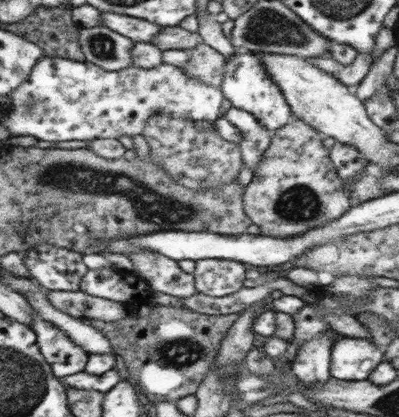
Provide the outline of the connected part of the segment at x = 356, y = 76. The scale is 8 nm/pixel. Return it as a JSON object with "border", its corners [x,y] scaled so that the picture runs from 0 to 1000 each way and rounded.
{"border":[[[895,127],[882,153],[862,158],[842,149],[827,134],[797,137],[777,144],[797,165],[827,175],[845,187],[860,204],[887,211],[902,201],[907,189],[920,180],[925,163],[935,151],[930,129]]]}

